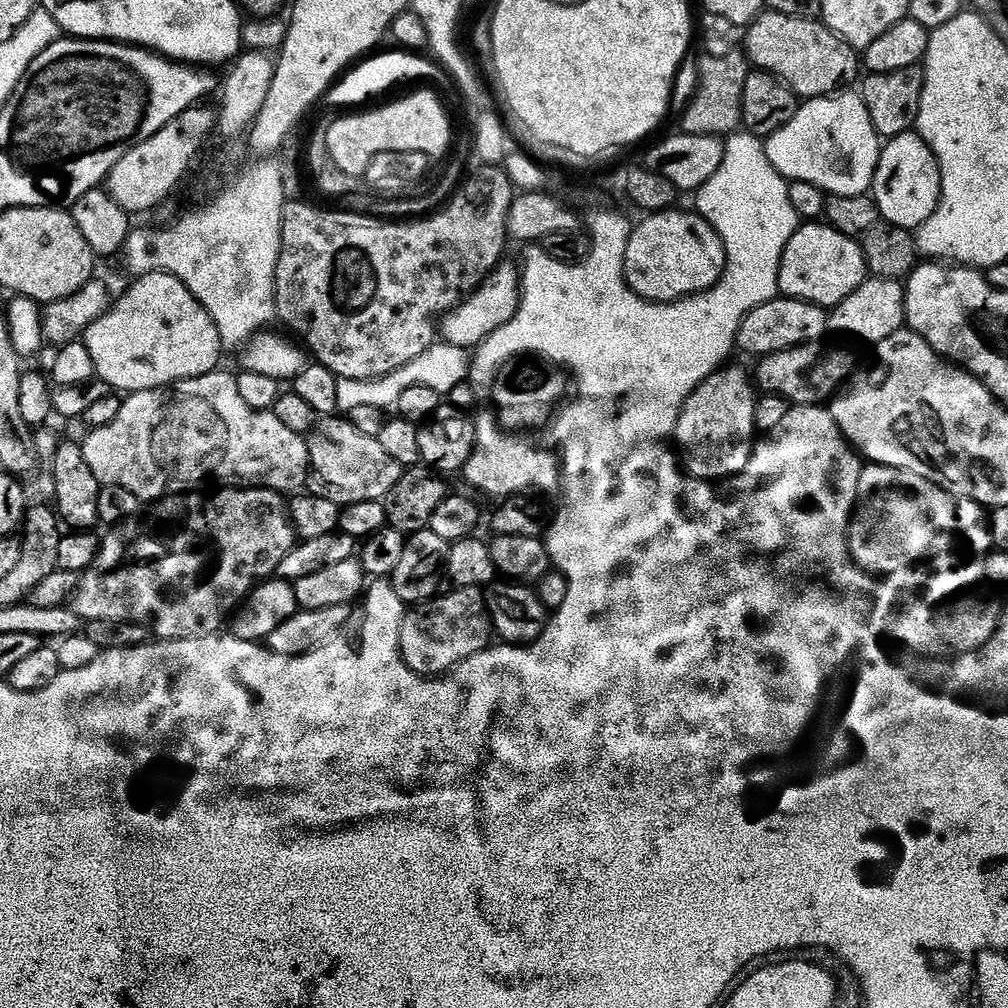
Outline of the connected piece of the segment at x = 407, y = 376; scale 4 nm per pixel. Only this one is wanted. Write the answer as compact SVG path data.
M434 342L418 358L410 358L406 366L398 366L398 370L390 370L390 374L379 376L373 380L362 378L338 379L338 409L347 414L354 410L354 406L378 406L388 410L395 405L398 394L406 390L406 386L430 386L442 394L454 390L454 386L465 383L468 380L469 349L458 346L455 342Z

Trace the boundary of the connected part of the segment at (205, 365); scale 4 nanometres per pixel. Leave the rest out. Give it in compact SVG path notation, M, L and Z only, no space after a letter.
M147 272L131 282L133 284L117 300L115 297L111 301L108 311L96 316L84 327L82 343L92 359L93 373L105 380L109 389L127 394L147 388L161 388L175 380L194 378L213 371L219 365L216 363L222 353L220 335L218 326L214 326L214 318L206 314L198 298L194 298L184 283L169 272Z

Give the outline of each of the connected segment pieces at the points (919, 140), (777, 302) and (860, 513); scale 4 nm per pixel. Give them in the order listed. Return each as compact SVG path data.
M909 130L897 136L887 137L883 141L880 157L872 175L870 195L880 212L880 220L894 226L914 230L919 224L926 222L926 218L930 218L940 197L940 167L936 164L936 155L932 153L932 148L919 134Z
M777 294L772 300L762 302L762 306L754 306L746 318L738 321L736 348L749 352L752 358L759 358L771 352L786 350L790 346L819 341L823 337L820 335L828 332L828 313L829 309L821 304Z
M865 463L860 469L856 507L848 520L846 535L848 537L848 552L852 561L869 574L893 572L907 564L927 560L929 556L937 556L940 552L955 549L956 544L965 544L972 554L984 554L993 547L989 513L985 505L974 502L970 498L956 496L946 491L942 486L930 482L930 478L922 478L922 474L914 474L914 470L906 470L898 466Z

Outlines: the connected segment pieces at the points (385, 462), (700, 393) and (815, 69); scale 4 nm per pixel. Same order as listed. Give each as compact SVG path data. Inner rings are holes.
M324 418L307 433L308 466L317 480L310 484L310 492L343 506L350 502L383 500L386 490L398 482L402 466L382 450L375 436L362 434L346 418Z
M733 362L715 368L682 402L674 444L682 467L697 480L719 482L746 466L754 443L754 406L758 395L753 377Z
M764 10L754 17L743 32L742 51L748 57L749 65L761 72L772 72L785 84L789 84L796 91L797 97L827 96L835 93L841 85L851 85L848 83L857 79L857 49L850 47L835 32L831 32L819 18Z

